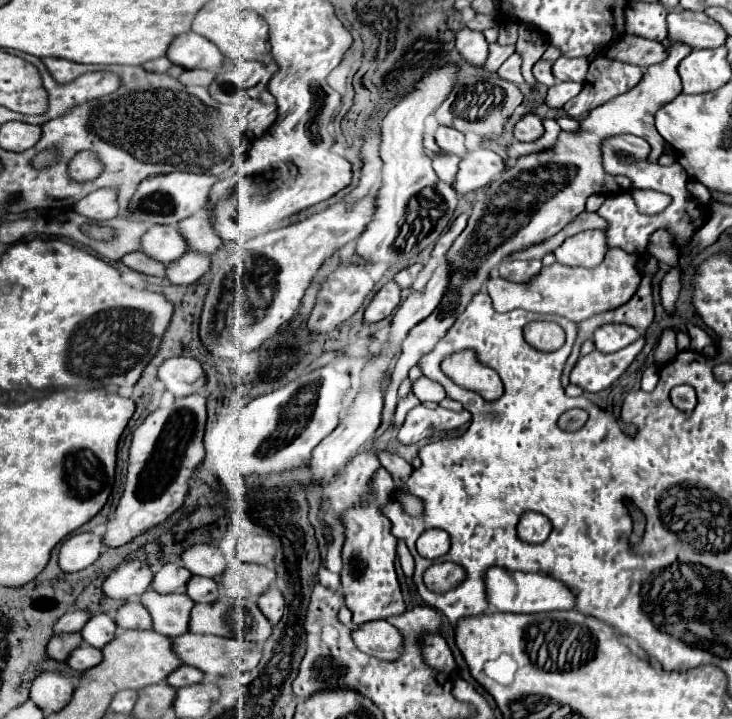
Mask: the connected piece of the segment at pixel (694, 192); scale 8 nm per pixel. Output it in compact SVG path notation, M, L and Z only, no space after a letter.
M689 181L689 183L687 183L687 189L689 189L689 193L691 193L691 197L693 197L695 201L699 201L699 203L709 203L711 193L709 193L709 189L707 189L705 185L701 185L701 183L697 183L697 181Z

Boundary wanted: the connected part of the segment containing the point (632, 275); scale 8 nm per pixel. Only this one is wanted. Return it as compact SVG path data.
M609 249L603 263L595 269L565 267L561 263L553 263L541 267L539 275L535 275L535 279L529 283L509 283L507 279L491 277L485 289L497 313L525 309L533 313L561 315L573 323L579 323L597 313L617 309L633 297L641 281L641 271L637 271L637 259L637 255L629 255L623 249Z

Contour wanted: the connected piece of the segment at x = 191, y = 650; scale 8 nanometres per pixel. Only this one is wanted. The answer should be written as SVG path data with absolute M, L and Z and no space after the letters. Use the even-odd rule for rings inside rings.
M187 631L179 637L173 637L171 641L173 641L173 651L177 653L177 657L183 663L201 669L203 673L227 675L233 669L251 671L261 659L261 645L251 643L251 641L243 641L243 639L229 639L229 637L217 637L217 635L197 635L197 633Z

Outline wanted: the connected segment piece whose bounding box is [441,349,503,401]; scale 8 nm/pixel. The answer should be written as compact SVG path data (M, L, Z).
M473 349L457 351L457 353L451 353L449 357L445 357L441 361L441 371L449 379L453 379L457 385L461 385L465 389L477 389L477 393L483 399L491 401L491 399L501 397L499 385L503 385L503 383L499 379L497 371L483 365L477 359L477 355L473 353Z

